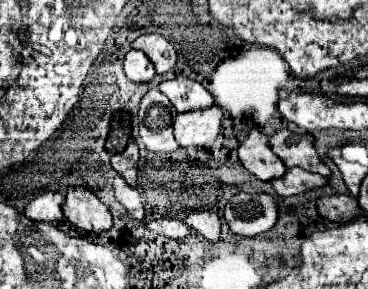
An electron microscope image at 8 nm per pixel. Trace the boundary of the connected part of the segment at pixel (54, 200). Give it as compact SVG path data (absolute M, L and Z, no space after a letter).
M46 191L38 197L34 197L26 207L24 207L24 215L32 221L62 221L62 203L64 203L64 195L54 193L54 191Z

